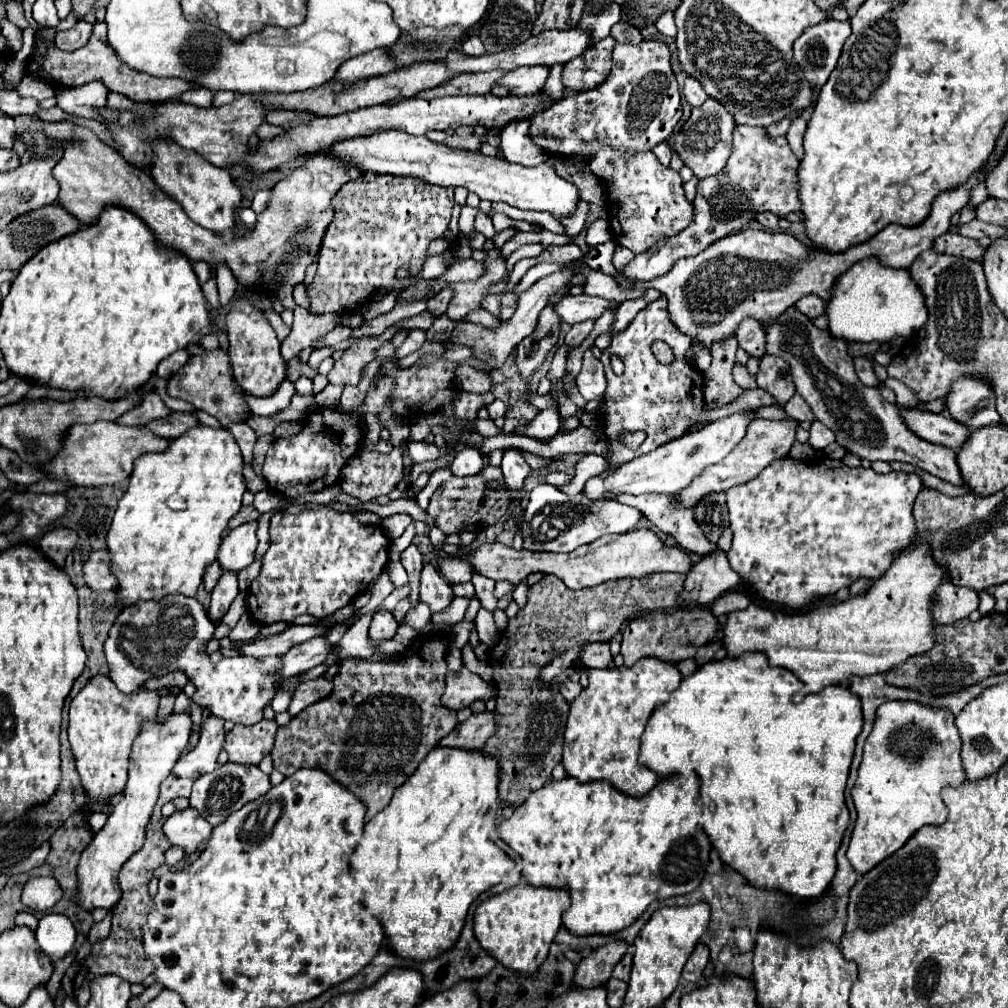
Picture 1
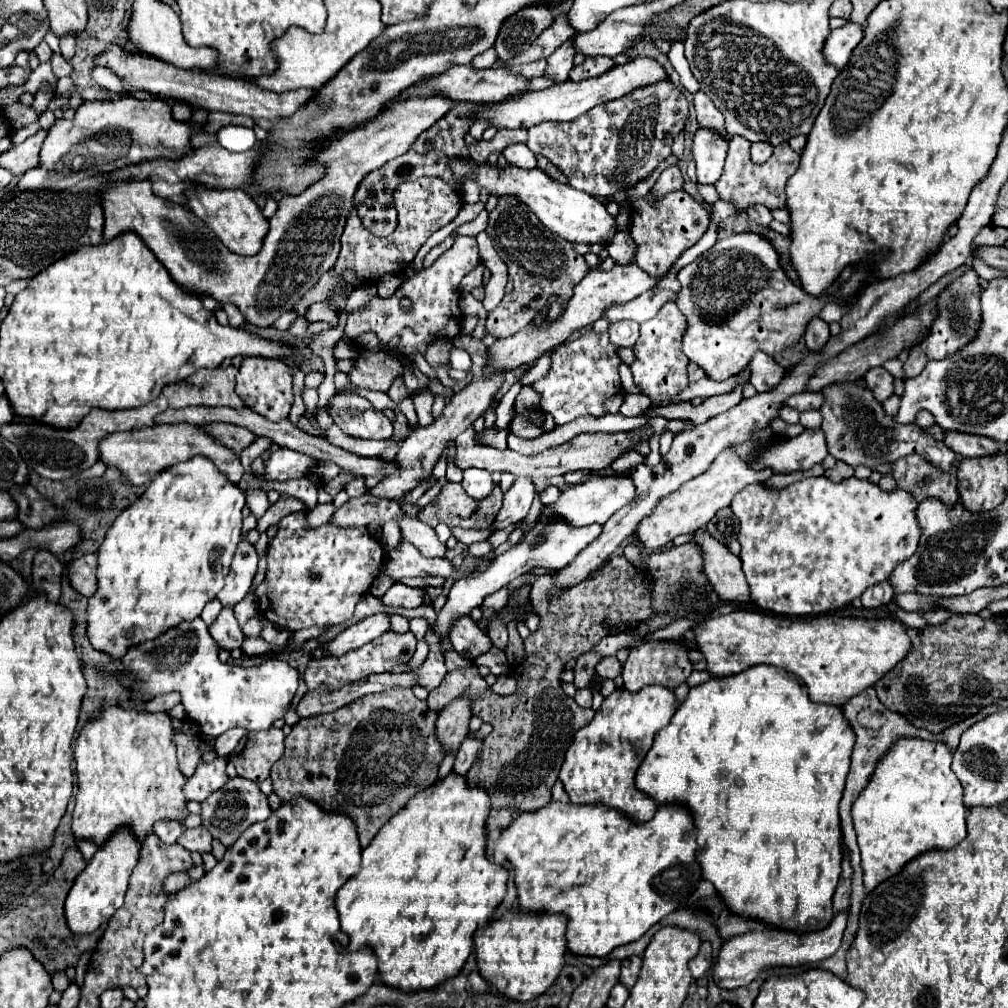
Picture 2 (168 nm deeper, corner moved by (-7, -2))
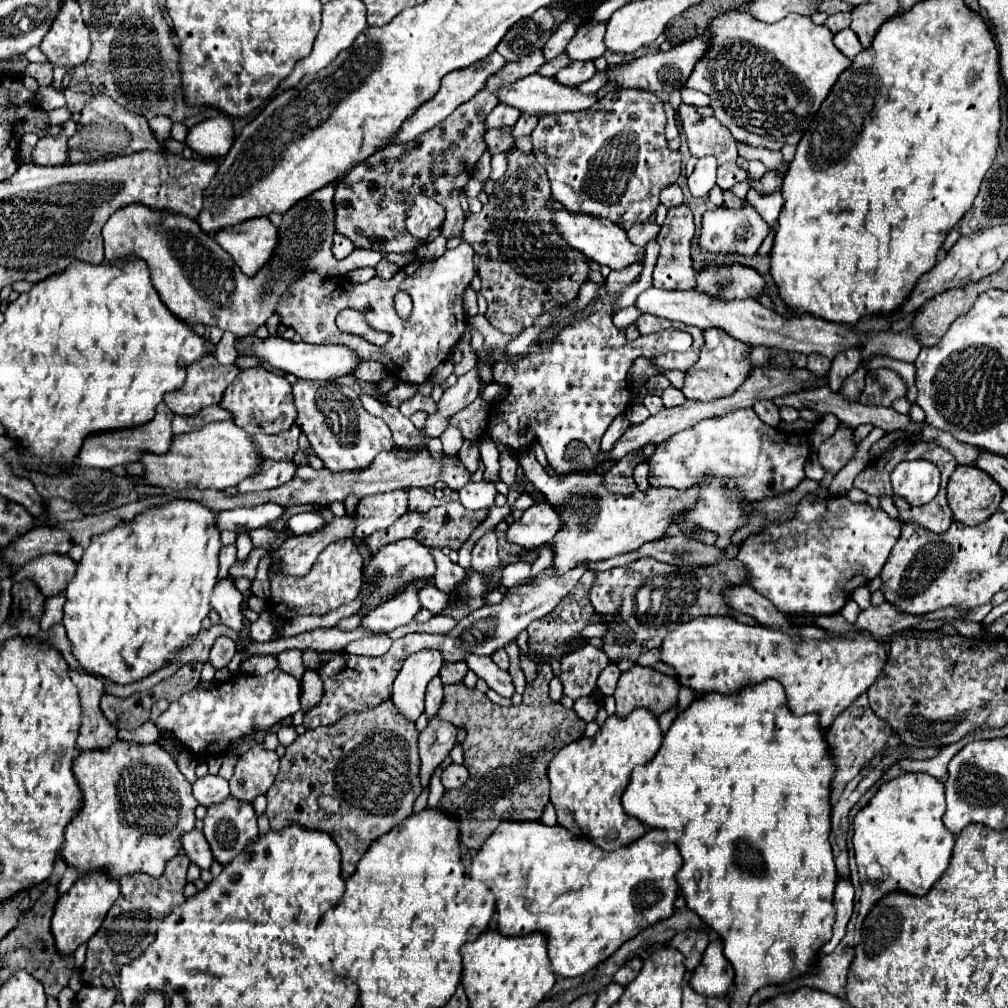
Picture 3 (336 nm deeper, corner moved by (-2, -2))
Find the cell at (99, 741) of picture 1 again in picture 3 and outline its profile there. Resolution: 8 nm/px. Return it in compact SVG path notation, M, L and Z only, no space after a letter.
M117 741L113 747L109 747L105 751L83 751L83 753L79 753L79 757L73 763L73 773L75 773L75 777L79 781L81 791L83 791L83 807L75 815L77 819L73 819L69 823L69 827L67 827L67 831L65 831L65 845L61 849L63 861L69 867L75 867L79 877L83 877L83 875L87 875L91 871L105 871L109 875L109 879L113 879L113 881L119 881L121 877L135 875L135 873L147 873L151 877L161 877L163 871L165 871L165 863L169 859L173 859L173 855L177 855L181 851L181 837L187 831L195 829L195 807L199 805L193 799L191 783L179 773L179 769L177 769L175 761L171 759L171 755L163 747L159 747L159 745L131 745L131 743L125 743L125 741Z

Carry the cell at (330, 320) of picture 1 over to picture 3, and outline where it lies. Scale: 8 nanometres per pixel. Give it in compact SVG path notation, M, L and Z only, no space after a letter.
M295 425L285 433L279 435L257 435L253 437L259 451L263 453L263 457L267 459L289 459L293 461L295 453L297 453L297 439L301 435L301 429Z

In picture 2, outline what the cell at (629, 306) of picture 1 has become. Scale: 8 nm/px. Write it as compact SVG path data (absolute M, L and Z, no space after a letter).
M626 321L626 323L612 323L608 327L608 337L610 343L618 347L632 347L638 339L638 323Z

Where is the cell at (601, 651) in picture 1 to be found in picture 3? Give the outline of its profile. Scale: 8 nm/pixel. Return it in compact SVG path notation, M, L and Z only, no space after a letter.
M609 663L609 667L599 675L599 679L597 679L597 687L599 687L599 691L601 691L605 697L609 697L609 695L615 693L619 675L621 675L621 671L619 671L619 667L617 667L615 663Z

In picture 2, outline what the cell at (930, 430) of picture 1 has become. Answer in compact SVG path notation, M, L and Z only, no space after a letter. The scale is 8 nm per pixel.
M946 431L944 443L946 443L946 447L950 447L954 453L958 453L962 457L984 457L984 455L994 455L1002 449L990 437L966 435L962 431Z

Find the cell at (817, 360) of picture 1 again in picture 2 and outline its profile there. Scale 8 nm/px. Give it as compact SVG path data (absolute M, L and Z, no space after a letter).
M856 381L846 383L832 383L830 387L822 389L824 403L820 407L820 413L824 417L822 431L828 441L828 451L840 461L856 465L868 465L878 467L886 461L898 461L906 455L922 455L928 463L938 467L940 471L950 471L954 465L956 453L948 449L944 443L938 443L936 439L930 439L922 427L916 423L900 425L892 415L888 415L878 399L874 399L872 391L868 387L858 385Z

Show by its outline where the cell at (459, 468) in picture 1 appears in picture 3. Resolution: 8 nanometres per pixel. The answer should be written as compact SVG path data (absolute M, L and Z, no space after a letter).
M467 483L461 491L459 491L459 501L471 509L471 511L479 511L479 509L489 509L495 503L495 495L497 489L493 483Z

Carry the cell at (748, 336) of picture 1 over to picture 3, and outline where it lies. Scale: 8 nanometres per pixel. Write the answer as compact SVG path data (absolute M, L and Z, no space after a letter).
M757 401L753 405L753 411L759 415L759 419L763 423L767 423L769 427L777 427L781 423L779 419L779 407L773 401Z

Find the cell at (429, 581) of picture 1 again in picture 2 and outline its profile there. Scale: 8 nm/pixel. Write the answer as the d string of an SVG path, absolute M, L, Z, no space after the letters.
M470 617L454 621L454 627L450 629L450 641L454 649L466 659L476 659L480 653L492 647L488 635L482 635L482 631L476 627L476 623Z

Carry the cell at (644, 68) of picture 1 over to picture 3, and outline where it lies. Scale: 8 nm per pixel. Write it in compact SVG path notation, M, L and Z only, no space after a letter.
M611 91L603 99L599 99L595 103L595 109L589 109L589 111L561 113L561 115L557 115L557 113L543 115L541 121L537 123L535 131L531 133L531 141L533 141L533 155L545 167L547 177L551 181L553 197L561 205L565 205L567 211L609 219L609 221L613 221L617 225L623 225L625 221L641 221L643 223L649 217L653 217L657 213L657 207L659 207L659 193L661 193L661 189L673 185L679 179L679 173L681 173L681 153L679 151L671 151L669 145L667 145L667 139L665 139L665 109L663 109L663 103L659 99L637 99L637 97L631 99L631 91Z

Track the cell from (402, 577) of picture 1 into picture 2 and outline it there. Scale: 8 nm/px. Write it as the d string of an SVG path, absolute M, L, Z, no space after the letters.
M396 581L380 601L386 609L414 609L422 603L422 595L418 589Z

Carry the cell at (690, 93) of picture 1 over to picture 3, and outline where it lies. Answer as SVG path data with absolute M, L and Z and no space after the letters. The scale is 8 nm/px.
M693 105L679 107L683 131L693 157L713 155L719 165L737 161L737 147L733 135L715 117L701 117Z

